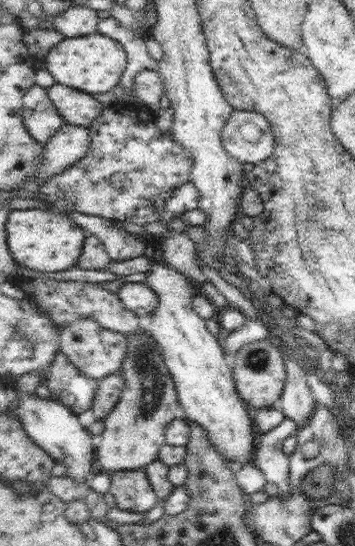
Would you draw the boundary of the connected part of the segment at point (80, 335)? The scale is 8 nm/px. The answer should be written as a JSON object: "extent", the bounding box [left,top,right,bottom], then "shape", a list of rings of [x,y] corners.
{"extent":[59,319,129,381],"shape":[[[83,319],[69,326],[59,326],[59,334],[61,334],[61,351],[66,352],[90,378],[100,381],[123,370],[124,360],[129,352],[128,335],[109,330],[95,319]]]}

